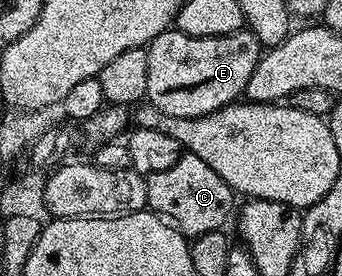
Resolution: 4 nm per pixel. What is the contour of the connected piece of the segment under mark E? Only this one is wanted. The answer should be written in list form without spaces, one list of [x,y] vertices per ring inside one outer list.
[[[169,29],[154,37],[146,50],[147,102],[164,115],[194,119],[237,102],[247,92],[248,82],[262,54],[258,37],[247,29],[201,39]]]

